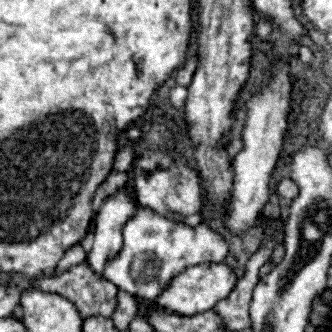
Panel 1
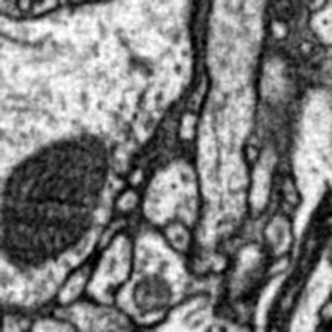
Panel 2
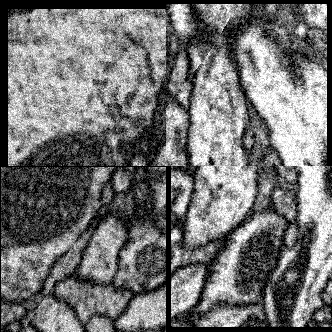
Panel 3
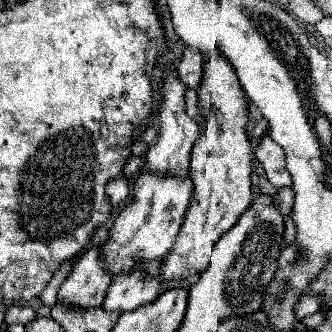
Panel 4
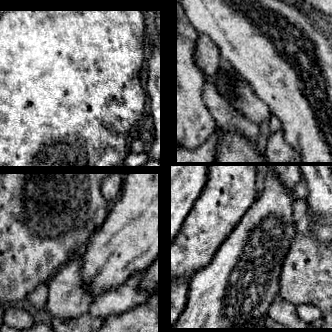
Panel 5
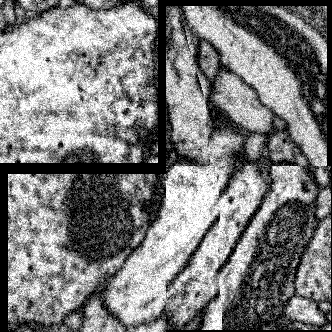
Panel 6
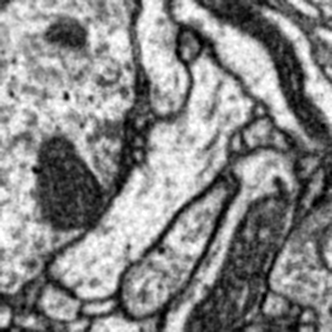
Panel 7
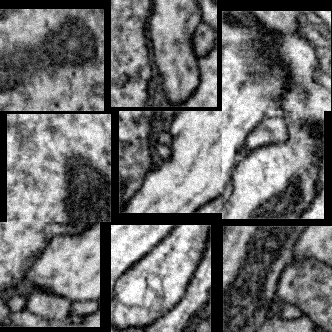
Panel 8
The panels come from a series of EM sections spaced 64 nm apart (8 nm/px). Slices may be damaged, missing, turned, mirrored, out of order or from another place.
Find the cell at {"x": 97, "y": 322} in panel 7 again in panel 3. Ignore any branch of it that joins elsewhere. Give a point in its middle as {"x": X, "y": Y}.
{"x": 155, "y": 310}

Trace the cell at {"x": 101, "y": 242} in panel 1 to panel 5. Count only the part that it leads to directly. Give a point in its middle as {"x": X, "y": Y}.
{"x": 67, "y": 300}

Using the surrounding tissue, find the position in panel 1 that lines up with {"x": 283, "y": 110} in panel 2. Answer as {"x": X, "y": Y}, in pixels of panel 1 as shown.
{"x": 274, "y": 103}

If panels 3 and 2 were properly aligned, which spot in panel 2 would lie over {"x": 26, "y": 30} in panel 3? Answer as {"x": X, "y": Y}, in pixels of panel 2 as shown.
{"x": 34, "y": 37}

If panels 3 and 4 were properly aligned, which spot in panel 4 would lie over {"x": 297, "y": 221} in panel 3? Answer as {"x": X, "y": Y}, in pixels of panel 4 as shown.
{"x": 288, "y": 227}

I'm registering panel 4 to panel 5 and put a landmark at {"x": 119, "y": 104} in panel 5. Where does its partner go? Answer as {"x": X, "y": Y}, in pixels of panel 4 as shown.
{"x": 125, "y": 101}

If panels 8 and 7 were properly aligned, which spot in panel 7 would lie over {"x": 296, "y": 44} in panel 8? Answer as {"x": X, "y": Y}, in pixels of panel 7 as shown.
{"x": 283, "y": 25}

